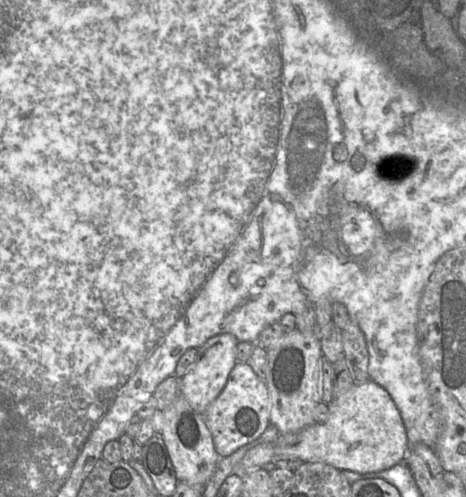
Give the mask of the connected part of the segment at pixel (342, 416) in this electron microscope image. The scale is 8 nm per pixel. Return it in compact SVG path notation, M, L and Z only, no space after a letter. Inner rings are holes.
M369 379L354 385L329 404L328 418L296 433L280 434L274 443L259 444L235 466L233 474L242 478L246 469L260 469L278 460L322 462L339 471L377 473L405 463L409 452L406 429L390 394Z

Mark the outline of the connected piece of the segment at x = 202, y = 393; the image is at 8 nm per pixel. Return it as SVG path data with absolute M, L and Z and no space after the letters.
M229 333L209 338L198 347L197 358L193 366L183 377L179 378L179 396L183 397L196 412L204 414L225 387L228 376L237 363L236 345L238 342L235 336Z

